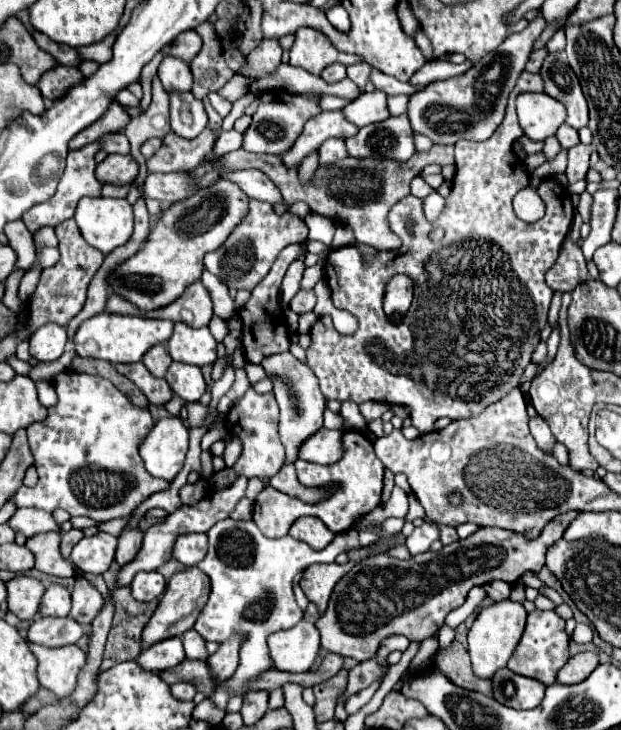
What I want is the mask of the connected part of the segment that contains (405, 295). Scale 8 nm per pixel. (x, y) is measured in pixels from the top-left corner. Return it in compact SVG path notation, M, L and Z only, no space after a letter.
M406 275L392 277L388 281L386 293L384 293L384 313L386 315L394 315L394 313L404 315L410 307L412 291L414 291L414 285L412 285L410 277L406 277Z

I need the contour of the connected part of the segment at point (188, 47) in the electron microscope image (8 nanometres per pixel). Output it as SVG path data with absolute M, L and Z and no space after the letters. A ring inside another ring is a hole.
M188 31L188 33L180 33L170 45L166 45L162 49L162 53L164 55L174 55L174 57L190 63L200 53L200 49L202 49L200 35L196 31Z

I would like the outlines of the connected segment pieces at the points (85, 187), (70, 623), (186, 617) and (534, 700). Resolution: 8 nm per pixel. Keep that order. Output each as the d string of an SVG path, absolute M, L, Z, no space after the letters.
M100 141L98 143L90 143L78 151L70 151L68 157L66 157L66 169L64 169L64 175L60 177L60 183L58 183L58 189L56 189L56 195L52 199L48 199L46 203L40 203L40 205L34 205L30 207L24 215L22 215L22 221L26 223L28 231L34 235L38 229L50 225L50 227L56 227L60 225L62 221L74 217L74 211L76 211L76 205L78 201L84 197L84 195L100 195L102 191L102 183L96 179L94 175L94 169L96 169L96 161L94 161L94 155L100 151Z
M38 617L28 629L28 641L44 647L64 647L76 643L84 635L80 623L72 617Z
M188 567L184 571L174 573L172 579L168 581L168 587L166 587L160 603L158 603L158 609L154 611L150 623L146 625L146 629L142 633L144 647L152 645L154 641L180 637L184 631L192 629L192 625L194 625L198 613L202 611L202 605L206 603L208 595L210 595L210 579L198 567Z
M500 669L492 675L492 697L512 709L534 709L542 703L544 685L534 679L512 673L510 669Z

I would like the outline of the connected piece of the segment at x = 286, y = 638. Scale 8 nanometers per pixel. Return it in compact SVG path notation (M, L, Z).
M310 619L268 637L272 667L280 671L308 671L320 653L320 633Z

